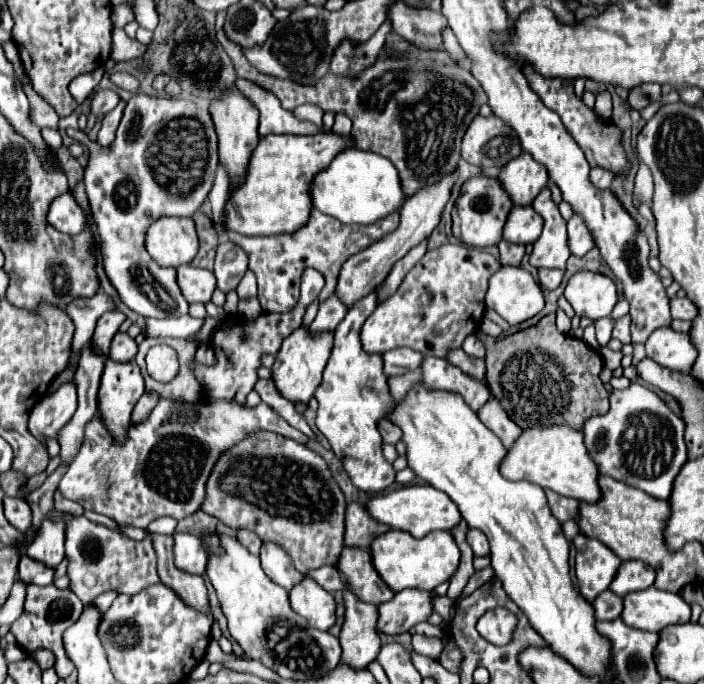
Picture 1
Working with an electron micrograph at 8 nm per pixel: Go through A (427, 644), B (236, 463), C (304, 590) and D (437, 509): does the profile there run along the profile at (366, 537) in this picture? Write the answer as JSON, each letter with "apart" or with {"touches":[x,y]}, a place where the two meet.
{"A":"apart","B":{"touches":[344,525]},"C":"apart","D":{"touches":[373,518]}}

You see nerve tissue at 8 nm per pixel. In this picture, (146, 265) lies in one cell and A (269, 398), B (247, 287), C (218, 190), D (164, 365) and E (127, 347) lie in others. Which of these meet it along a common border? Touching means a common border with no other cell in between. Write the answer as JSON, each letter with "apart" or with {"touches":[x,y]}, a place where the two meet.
{"A":"apart","B":"apart","C":{"touches":[213,180]},"D":"apart","E":"apart"}

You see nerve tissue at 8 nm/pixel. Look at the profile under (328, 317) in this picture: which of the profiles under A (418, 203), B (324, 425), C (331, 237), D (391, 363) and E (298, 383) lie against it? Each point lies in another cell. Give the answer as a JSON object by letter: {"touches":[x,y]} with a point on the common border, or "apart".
{"A":{"touches":[340,300]},"B":{"touches":[341,319]},"C":{"touches":[326,299]},"D":"apart","E":{"touches":[319,331]}}

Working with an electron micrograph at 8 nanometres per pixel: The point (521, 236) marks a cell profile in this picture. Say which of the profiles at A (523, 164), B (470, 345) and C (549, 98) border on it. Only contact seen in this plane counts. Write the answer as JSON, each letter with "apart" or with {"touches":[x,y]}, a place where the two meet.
{"A":{"touches":[521,206]},"B":"apart","C":"apart"}

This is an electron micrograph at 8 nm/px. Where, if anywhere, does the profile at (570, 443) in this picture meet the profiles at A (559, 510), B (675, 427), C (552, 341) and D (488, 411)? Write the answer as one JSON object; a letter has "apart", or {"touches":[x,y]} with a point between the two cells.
{"A":{"touches":[562,494]},"B":{"touches":[588,452]},"C":{"touches":[554,424]},"D":{"touches":[516,440]}}

